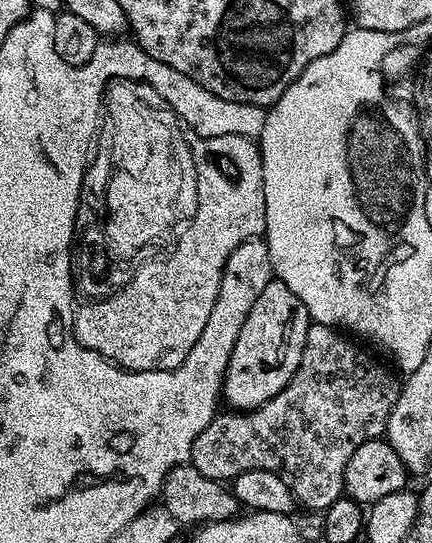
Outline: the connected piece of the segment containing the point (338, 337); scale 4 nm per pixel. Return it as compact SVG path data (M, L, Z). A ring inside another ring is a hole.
M312 323L307 332L301 363L289 383L273 399L256 409L220 412L197 435L191 448L189 464L201 475L220 483L227 483L245 471L260 469L289 475L293 482L296 502L307 509L325 511L338 497L344 496L345 467L353 459L353 451L361 443L382 438L387 431L389 415L399 398L401 381L379 361L374 361L354 340L348 339L338 328Z

